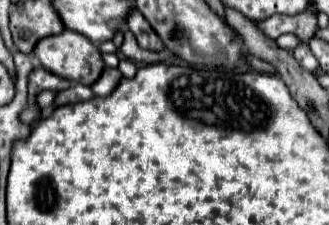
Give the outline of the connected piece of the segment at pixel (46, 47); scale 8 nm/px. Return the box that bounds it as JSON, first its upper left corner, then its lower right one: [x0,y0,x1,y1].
[34,29,104,87]

